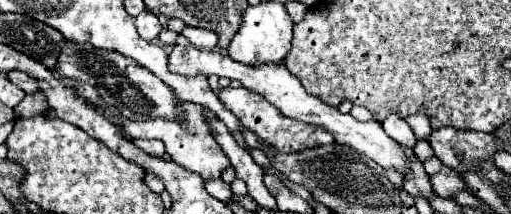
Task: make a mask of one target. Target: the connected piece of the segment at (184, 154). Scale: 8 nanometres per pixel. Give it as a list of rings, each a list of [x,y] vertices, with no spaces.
[[[187,102],[187,130],[179,124],[179,122],[171,122],[165,118],[157,118],[157,120],[147,120],[147,122],[133,122],[133,120],[123,120],[123,132],[129,138],[157,138],[163,140],[165,150],[171,154],[173,162],[177,162],[179,166],[197,172],[199,176],[203,176],[203,180],[217,180],[221,176],[221,172],[227,168],[227,156],[223,154],[221,146],[215,142],[215,138],[211,136],[205,118],[203,118],[203,108],[199,104],[191,104]]]

